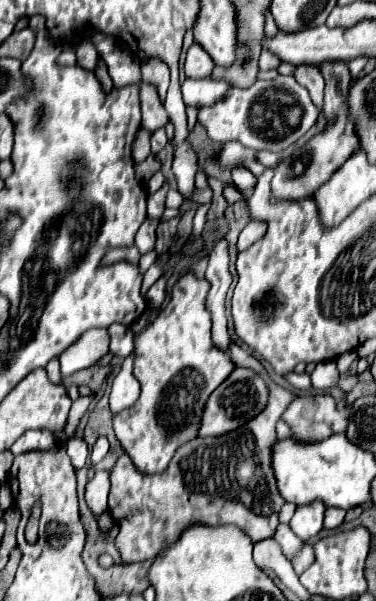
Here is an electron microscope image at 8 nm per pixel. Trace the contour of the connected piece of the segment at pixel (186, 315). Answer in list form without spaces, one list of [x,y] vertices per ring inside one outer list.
[[[185,274],[173,286],[171,300],[155,322],[133,338],[133,376],[141,384],[141,396],[131,408],[113,418],[113,428],[123,452],[143,474],[163,472],[177,448],[197,438],[207,398],[235,368],[229,354],[211,342],[211,314],[205,308],[207,292],[209,282]]]

